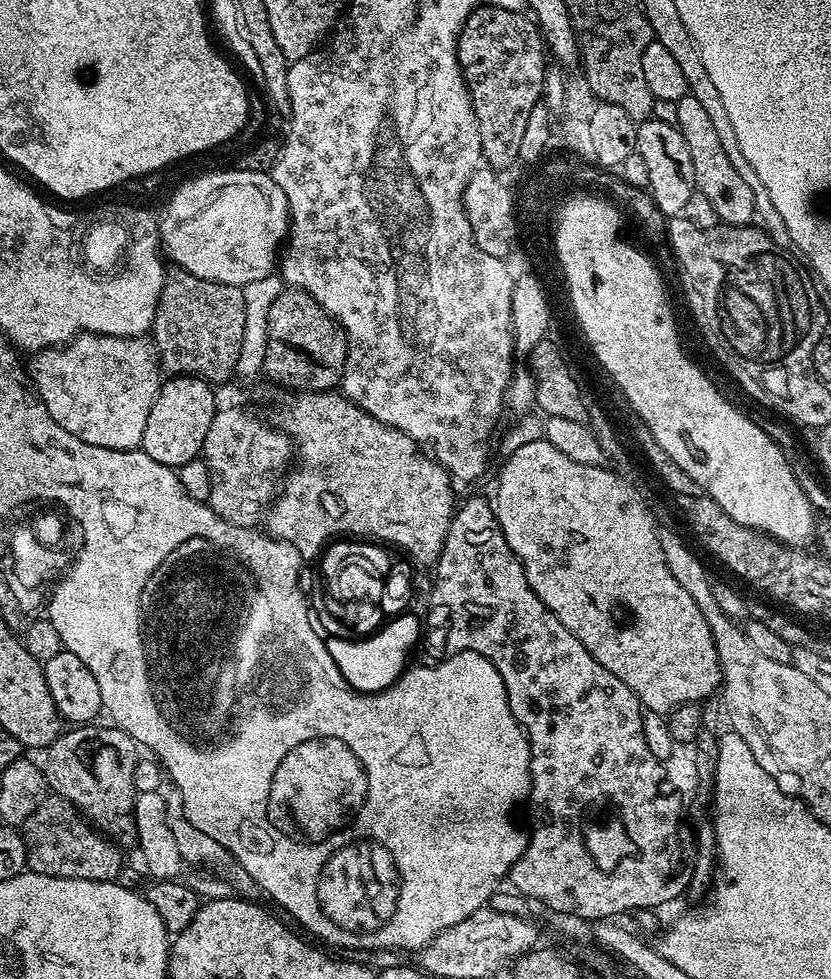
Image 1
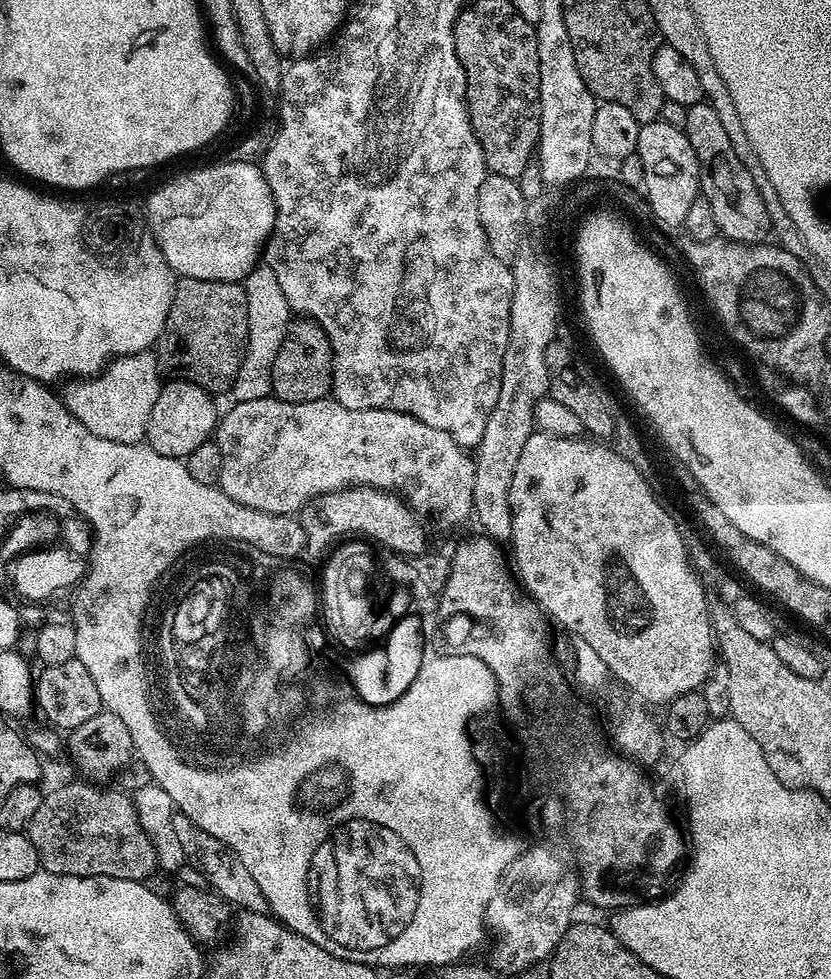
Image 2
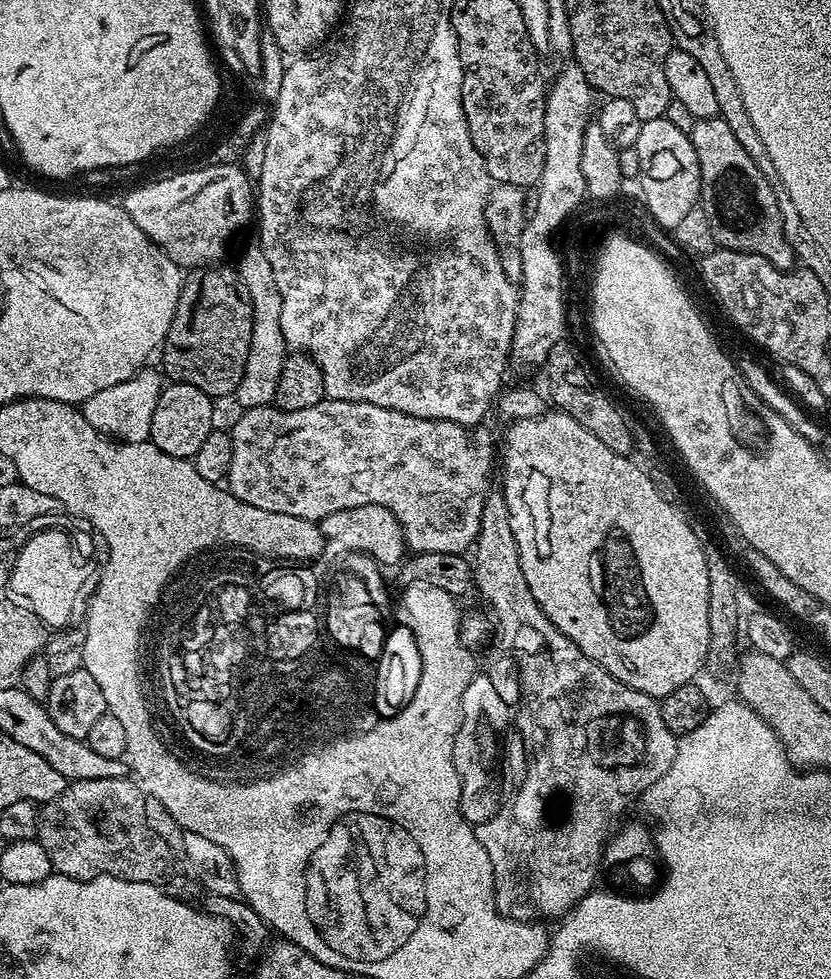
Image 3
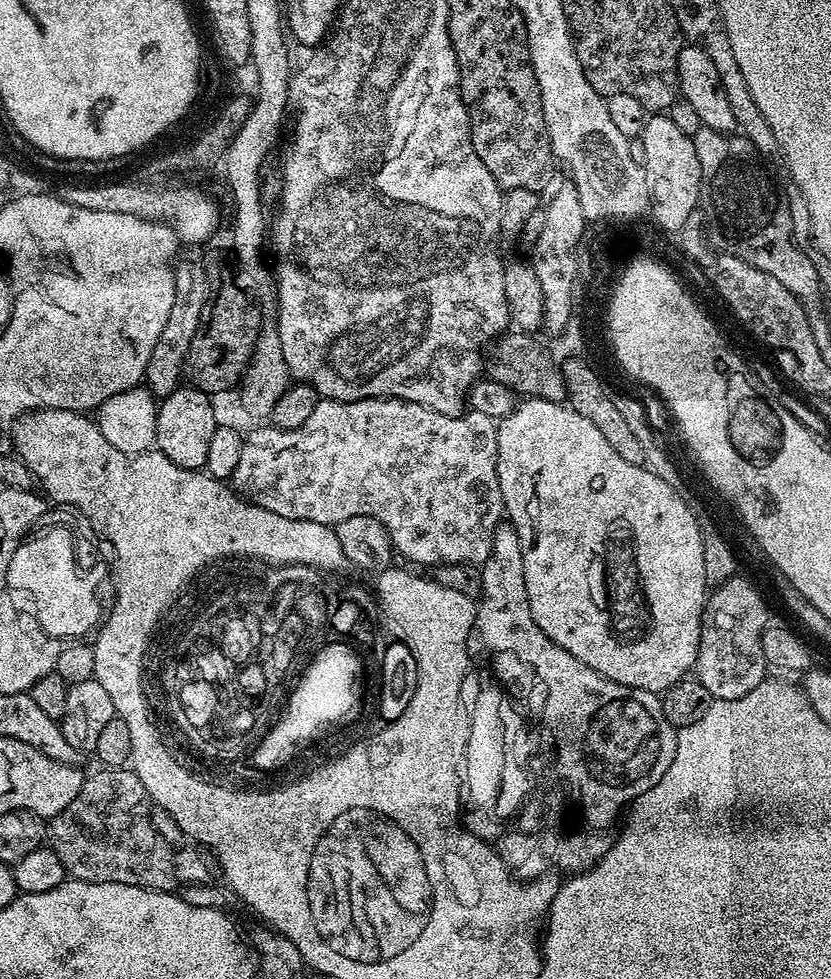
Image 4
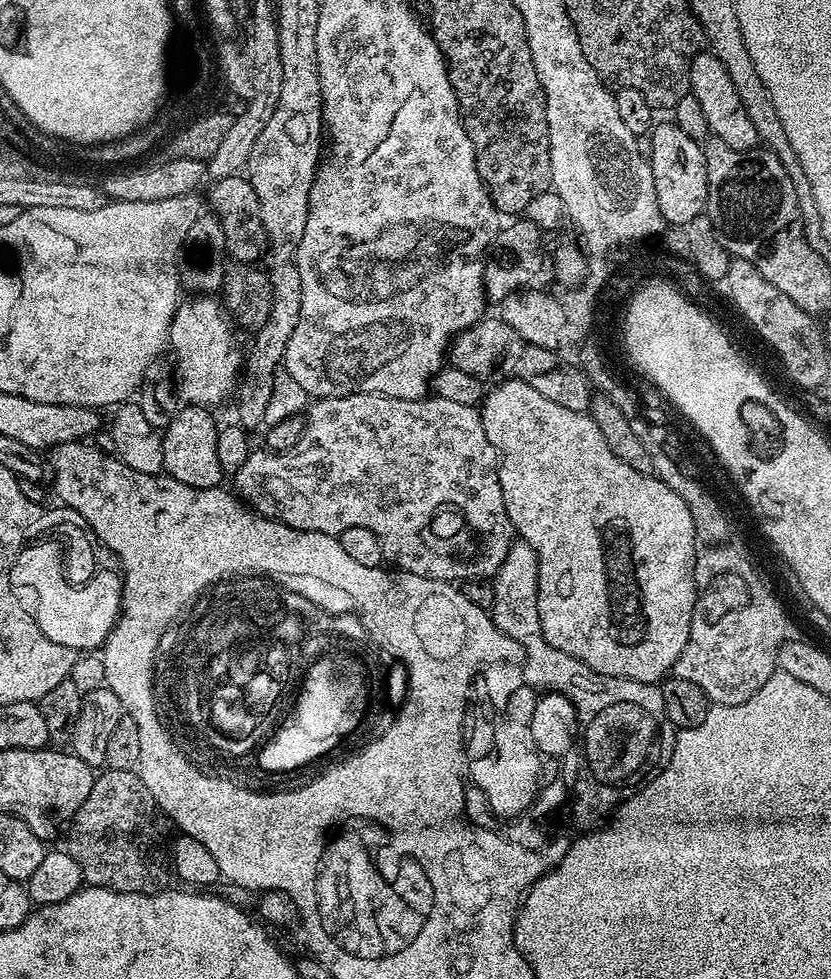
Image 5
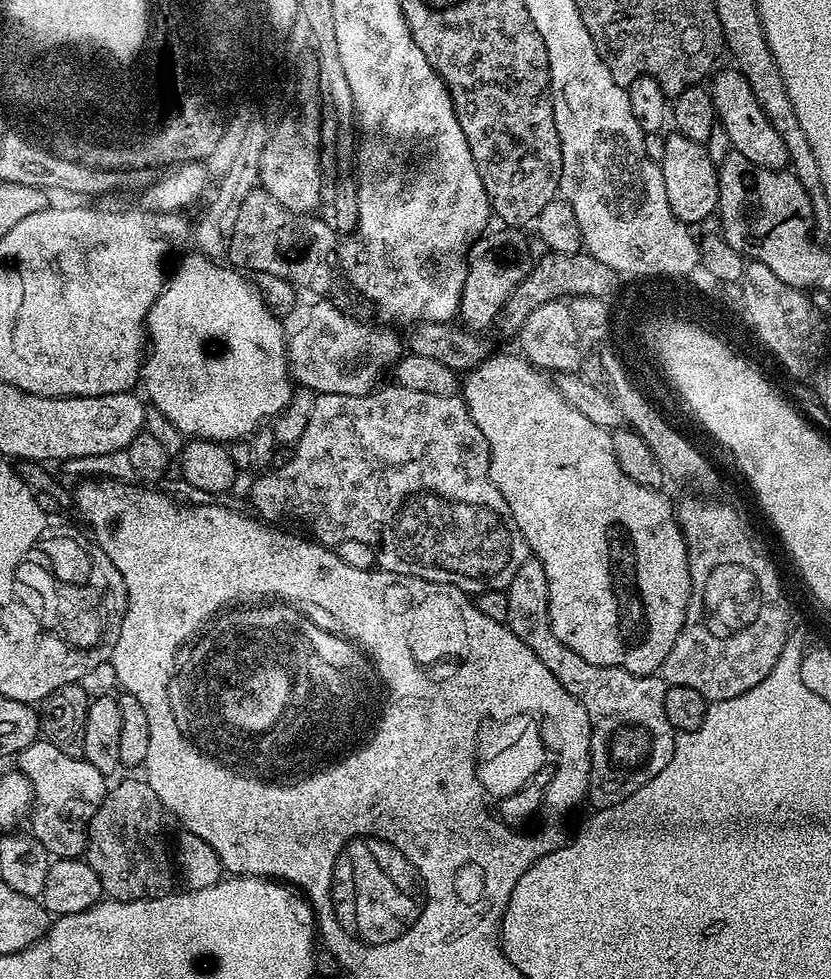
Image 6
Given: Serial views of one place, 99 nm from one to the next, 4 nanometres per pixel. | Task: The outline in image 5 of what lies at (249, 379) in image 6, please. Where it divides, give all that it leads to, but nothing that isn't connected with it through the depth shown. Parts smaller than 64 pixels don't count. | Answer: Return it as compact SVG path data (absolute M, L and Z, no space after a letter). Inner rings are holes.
M208 294L190 299L194 300L185 299L177 307L168 331L168 344L176 351L175 387L181 401L192 406L213 406L235 393L242 375L242 350L240 354L240 344L232 333L233 321L219 299Z

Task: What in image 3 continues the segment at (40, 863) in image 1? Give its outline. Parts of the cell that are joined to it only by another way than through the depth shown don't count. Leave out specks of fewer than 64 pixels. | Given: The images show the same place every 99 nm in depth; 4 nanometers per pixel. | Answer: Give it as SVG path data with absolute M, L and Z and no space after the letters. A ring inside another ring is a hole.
M90 778L65 783L62 794L39 809L35 839L50 857L53 873L75 880L92 880L96 876L113 876L130 882L163 885L172 872L174 855L170 846L160 837L146 818L145 791L135 779Z

